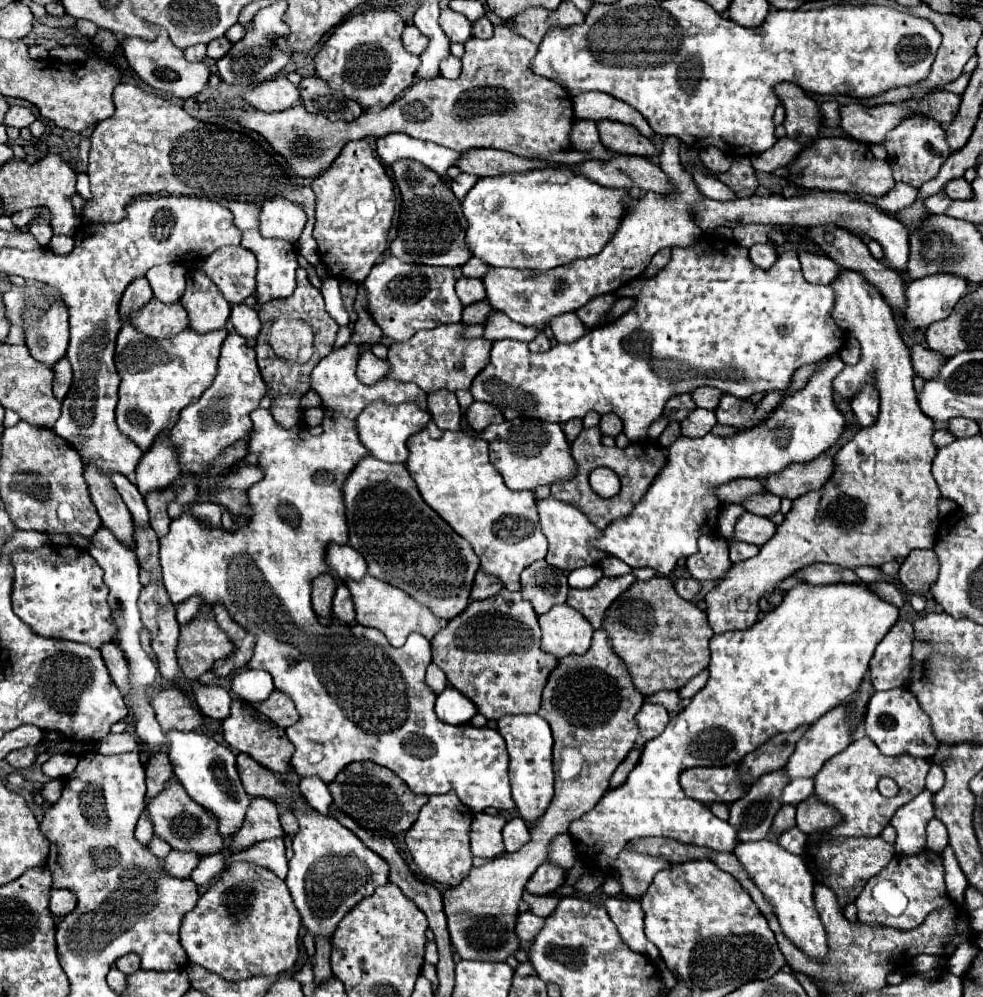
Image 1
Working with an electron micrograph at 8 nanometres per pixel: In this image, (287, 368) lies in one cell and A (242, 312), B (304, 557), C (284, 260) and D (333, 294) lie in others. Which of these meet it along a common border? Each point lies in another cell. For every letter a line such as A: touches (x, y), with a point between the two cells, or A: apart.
A: touches (260, 322)
B: touches (280, 423)
C: touches (270, 300)
D: touches (336, 322)

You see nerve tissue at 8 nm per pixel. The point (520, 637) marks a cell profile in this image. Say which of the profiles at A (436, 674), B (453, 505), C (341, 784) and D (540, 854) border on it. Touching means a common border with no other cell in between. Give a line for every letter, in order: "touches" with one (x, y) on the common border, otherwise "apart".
A: touches (442, 671)
B: touches (511, 590)
C: apart
D: touches (544, 685)

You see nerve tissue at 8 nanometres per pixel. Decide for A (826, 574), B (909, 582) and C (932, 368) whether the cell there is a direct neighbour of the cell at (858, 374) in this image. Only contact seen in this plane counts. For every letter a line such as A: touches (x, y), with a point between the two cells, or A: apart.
A: touches (825, 562)
B: touches (918, 549)
C: touches (910, 361)

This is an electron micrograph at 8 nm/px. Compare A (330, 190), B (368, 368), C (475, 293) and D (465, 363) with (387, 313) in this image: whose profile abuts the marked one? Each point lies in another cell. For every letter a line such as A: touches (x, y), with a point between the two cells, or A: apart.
A: touches (368, 273)
B: apart
C: touches (456, 293)
D: touches (427, 329)

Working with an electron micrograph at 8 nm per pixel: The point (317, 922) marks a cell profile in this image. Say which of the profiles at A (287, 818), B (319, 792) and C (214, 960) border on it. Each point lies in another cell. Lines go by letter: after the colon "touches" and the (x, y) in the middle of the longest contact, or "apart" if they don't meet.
A: touches (296, 820)
B: touches (319, 811)
C: touches (293, 901)

